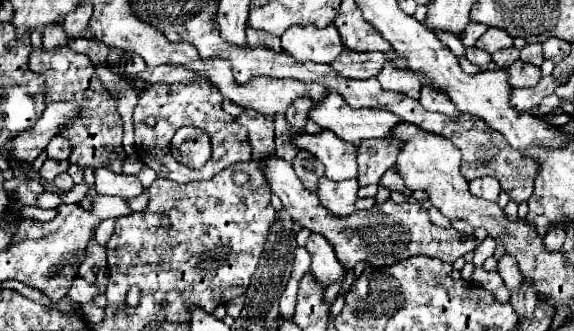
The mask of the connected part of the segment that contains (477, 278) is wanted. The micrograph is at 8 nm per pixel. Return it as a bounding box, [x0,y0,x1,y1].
[473,268,511,302]

